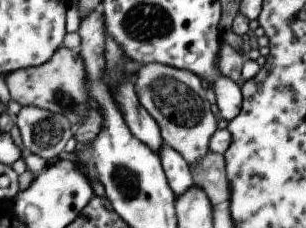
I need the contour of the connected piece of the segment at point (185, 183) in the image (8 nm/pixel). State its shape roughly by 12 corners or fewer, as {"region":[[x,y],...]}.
{"region":[[171,146],[157,152],[175,196],[191,188],[187,162]]}

